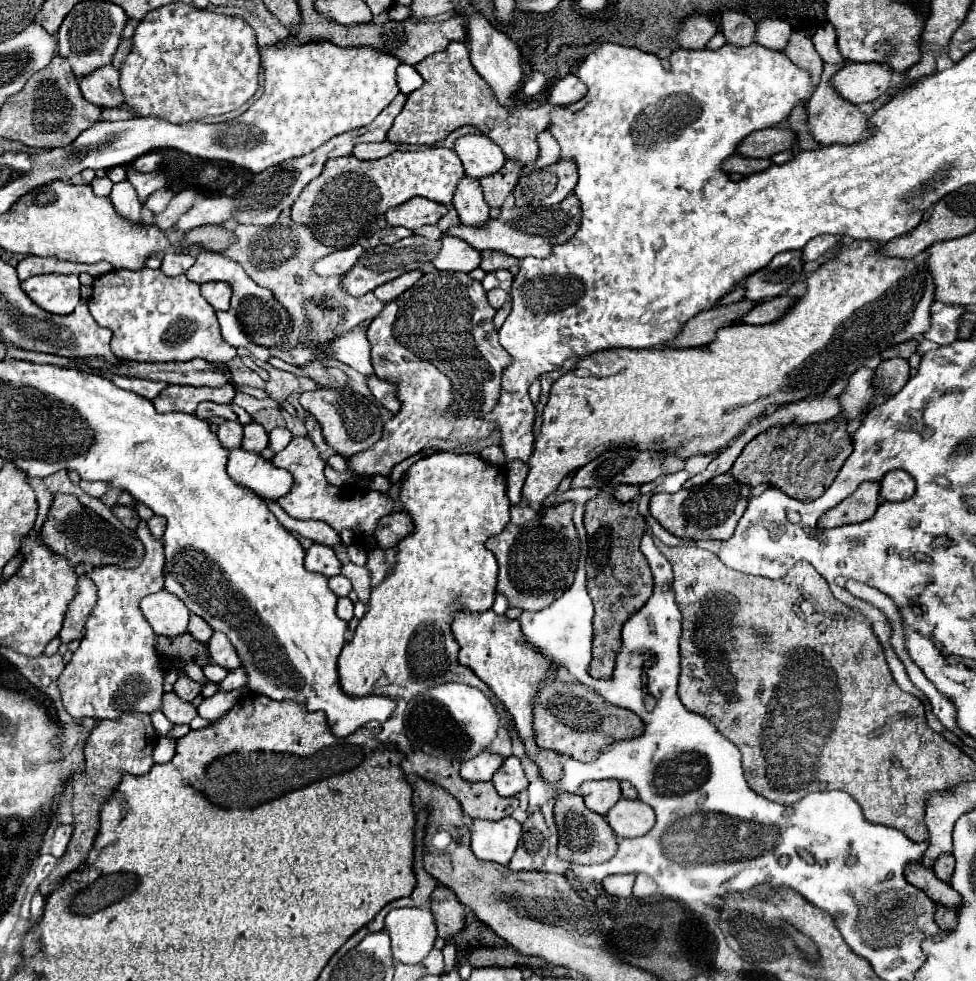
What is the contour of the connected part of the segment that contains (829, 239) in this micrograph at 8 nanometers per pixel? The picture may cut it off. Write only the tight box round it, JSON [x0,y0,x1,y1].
[801,236,839,262]

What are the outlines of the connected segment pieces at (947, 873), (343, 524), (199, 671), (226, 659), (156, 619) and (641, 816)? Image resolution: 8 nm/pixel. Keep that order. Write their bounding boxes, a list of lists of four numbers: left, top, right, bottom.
[[933,854,955,882],[271,436,393,586],[185,662,209,684],[207,634,241,670],[141,590,189,636],[605,798,655,838]]

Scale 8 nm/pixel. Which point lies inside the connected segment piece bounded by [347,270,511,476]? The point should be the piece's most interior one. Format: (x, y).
(448, 375)

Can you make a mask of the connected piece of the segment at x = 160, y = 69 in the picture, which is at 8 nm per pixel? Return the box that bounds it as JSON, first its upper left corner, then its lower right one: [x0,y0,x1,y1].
[121,2,261,124]

